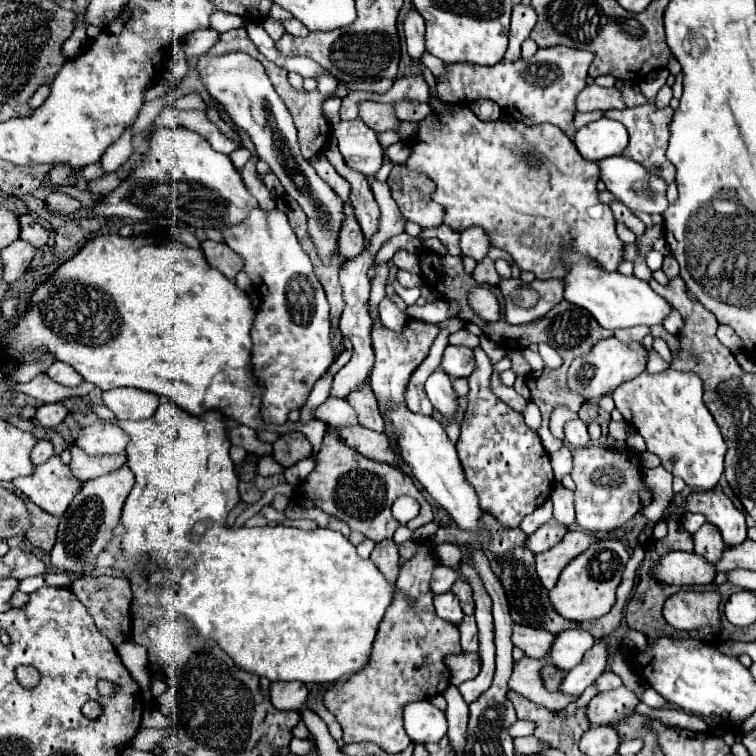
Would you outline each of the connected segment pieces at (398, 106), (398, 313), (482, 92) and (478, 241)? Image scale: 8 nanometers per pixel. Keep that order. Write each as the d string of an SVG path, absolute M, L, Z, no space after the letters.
M399 101L393 104L394 112L398 113L401 121L418 122L432 113L432 108L427 103L414 104L408 101Z
M384 297L384 299L380 301L380 309L378 309L378 311L380 311L380 321L382 321L388 329L392 329L392 331L402 331L408 315L406 315L402 309L398 309L396 303L392 303L388 297Z
M562 45L538 49L532 59L518 59L514 63L500 61L492 67L480 65L450 65L448 75L438 79L438 95L454 105L476 101L476 99L490 99L502 107L506 115L526 125L540 125L552 123L566 131L574 119L574 101L578 93L586 87L588 67L594 59L594 53L570 49Z
M470 227L460 233L460 247L466 257L482 261L490 249L490 237L486 237L486 231L482 227Z

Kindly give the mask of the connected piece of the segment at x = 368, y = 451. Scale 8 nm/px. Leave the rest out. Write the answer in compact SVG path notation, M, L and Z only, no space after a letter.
M352 427L352 429L338 429L338 431L346 445L350 445L352 449L356 449L360 455L368 459L390 465L390 461L394 461L396 457L394 449L390 449L390 441L386 433L376 433L366 427Z

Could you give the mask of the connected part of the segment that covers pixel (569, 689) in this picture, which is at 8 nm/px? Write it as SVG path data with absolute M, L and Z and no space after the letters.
M604 639L596 641L594 647L584 655L584 659L566 673L560 691L568 693L568 695L584 693L584 689L588 685L592 685L604 673L606 665L608 665L608 657L610 657L608 643Z

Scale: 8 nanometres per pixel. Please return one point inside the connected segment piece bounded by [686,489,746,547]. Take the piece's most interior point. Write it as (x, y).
(714, 505)

